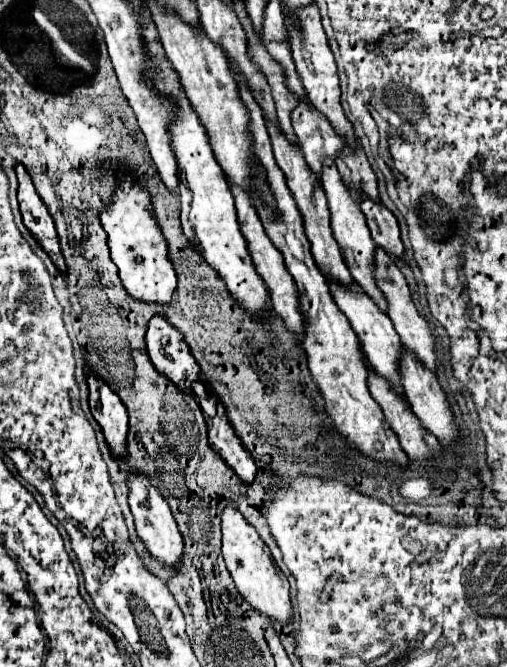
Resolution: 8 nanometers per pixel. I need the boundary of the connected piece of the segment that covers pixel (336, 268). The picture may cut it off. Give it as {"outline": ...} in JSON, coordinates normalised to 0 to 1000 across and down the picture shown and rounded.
{"outline":[[[525,183],[525,192],[529,192],[529,201],[533,201],[533,210],[536,210],[536,222],[540,222],[540,234],[544,234],[544,243],[548,249],[556,252],[556,258],[564,261],[564,273],[568,273],[568,282],[600,324],[600,342],[604,342],[604,354],[615,366],[615,384],[627,396],[627,402],[635,405],[635,411],[651,411],[659,414],[667,423],[679,423],[679,426],[690,426],[694,417],[690,417],[690,408],[682,405],[682,396],[675,390],[675,381],[671,381],[671,372],[655,354],[655,345],[651,345],[651,318],[647,318],[647,306],[643,306],[643,294],[639,294],[639,285],[635,285],[635,276],[631,276],[631,267],[619,267],[619,258],[604,249],[604,240],[600,240],[600,231],[592,225],[588,216],[576,216],[564,201],[552,195],[552,189],[533,189],[533,183]]]}

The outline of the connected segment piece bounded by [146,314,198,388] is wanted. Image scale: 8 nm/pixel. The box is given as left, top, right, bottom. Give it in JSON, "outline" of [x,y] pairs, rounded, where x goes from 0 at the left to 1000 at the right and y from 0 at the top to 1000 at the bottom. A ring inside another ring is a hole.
{"outline":[[[308,471],[296,480],[288,519],[308,555],[323,558],[351,582],[363,582],[367,561],[391,558],[391,546],[371,516],[363,513],[359,501],[327,480],[323,471]]]}

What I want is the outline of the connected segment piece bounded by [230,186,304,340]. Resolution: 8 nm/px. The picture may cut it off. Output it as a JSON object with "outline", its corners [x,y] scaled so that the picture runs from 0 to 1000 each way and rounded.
{"outline":[[[454,279],[458,285],[458,294],[465,300],[465,315],[469,315],[469,333],[473,333],[473,348],[477,354],[485,357],[485,366],[489,366],[489,375],[493,375],[493,384],[497,384],[497,393],[501,393],[501,402],[509,408],[509,414],[517,414],[517,420],[525,423],[525,432],[533,435],[533,450],[536,450],[536,459],[540,465],[548,468],[548,474],[556,474],[556,480],[564,483],[564,489],[572,495],[584,495],[592,510],[600,507],[600,474],[592,468],[592,450],[588,450],[588,435],[584,435],[584,426],[580,420],[572,417],[560,393],[556,393],[556,381],[552,375],[533,363],[533,357],[525,354],[521,348],[521,339],[505,321],[505,312],[497,309],[493,297],[485,297],[485,285],[469,285],[469,279]]]}

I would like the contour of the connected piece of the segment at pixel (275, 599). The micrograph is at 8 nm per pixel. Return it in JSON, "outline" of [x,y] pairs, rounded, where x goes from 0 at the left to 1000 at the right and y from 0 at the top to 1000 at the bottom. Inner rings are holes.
{"outline":[[[454,756],[438,768],[438,831],[462,867],[462,876],[469,888],[481,894],[481,900],[505,915],[529,921],[536,930],[552,936],[572,936],[576,906],[572,906],[568,870],[536,840],[533,822],[517,813],[501,789],[465,765],[465,759],[454,759]]]}

